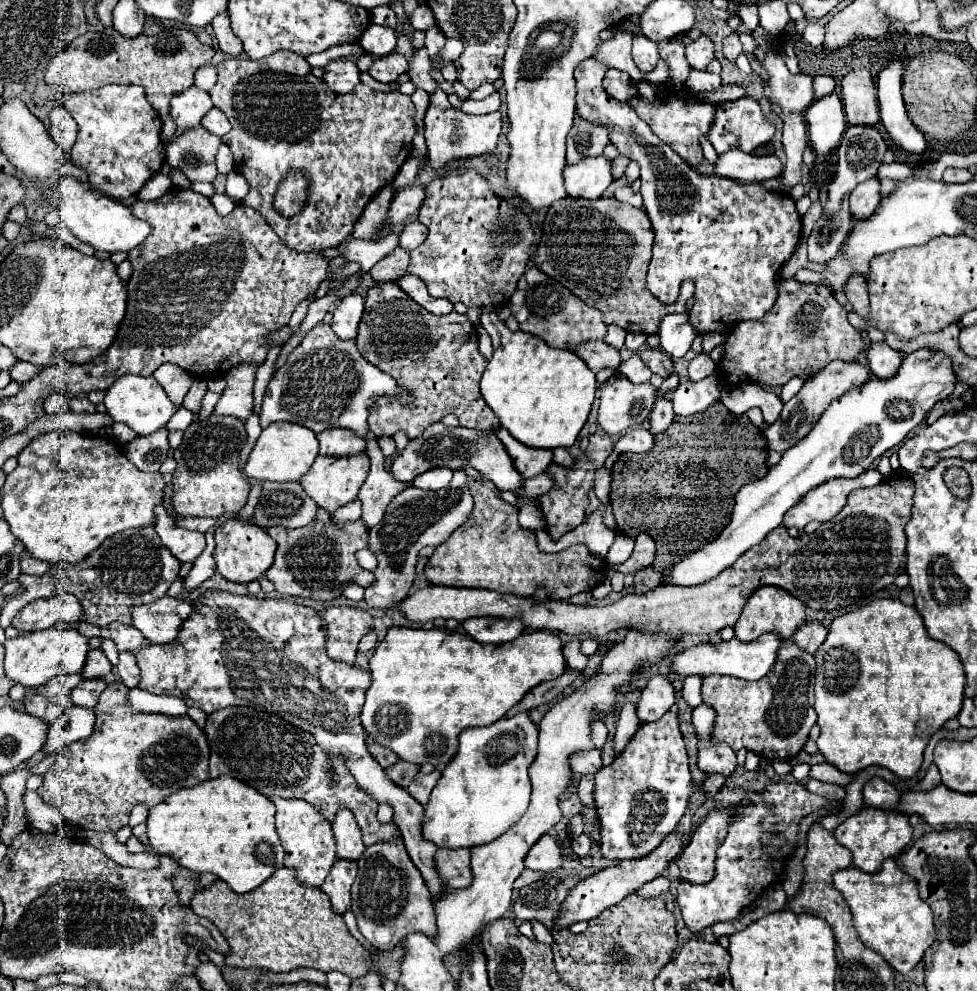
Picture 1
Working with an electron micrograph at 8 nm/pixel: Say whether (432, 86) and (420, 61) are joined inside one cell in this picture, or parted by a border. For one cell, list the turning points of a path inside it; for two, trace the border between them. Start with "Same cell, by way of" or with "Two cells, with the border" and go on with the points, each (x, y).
Same cell, by way of (415, 78)

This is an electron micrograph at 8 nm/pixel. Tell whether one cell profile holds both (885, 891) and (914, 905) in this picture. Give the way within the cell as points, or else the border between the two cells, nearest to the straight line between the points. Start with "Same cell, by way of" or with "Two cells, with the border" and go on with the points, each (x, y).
Same cell, by way of (900, 899)

